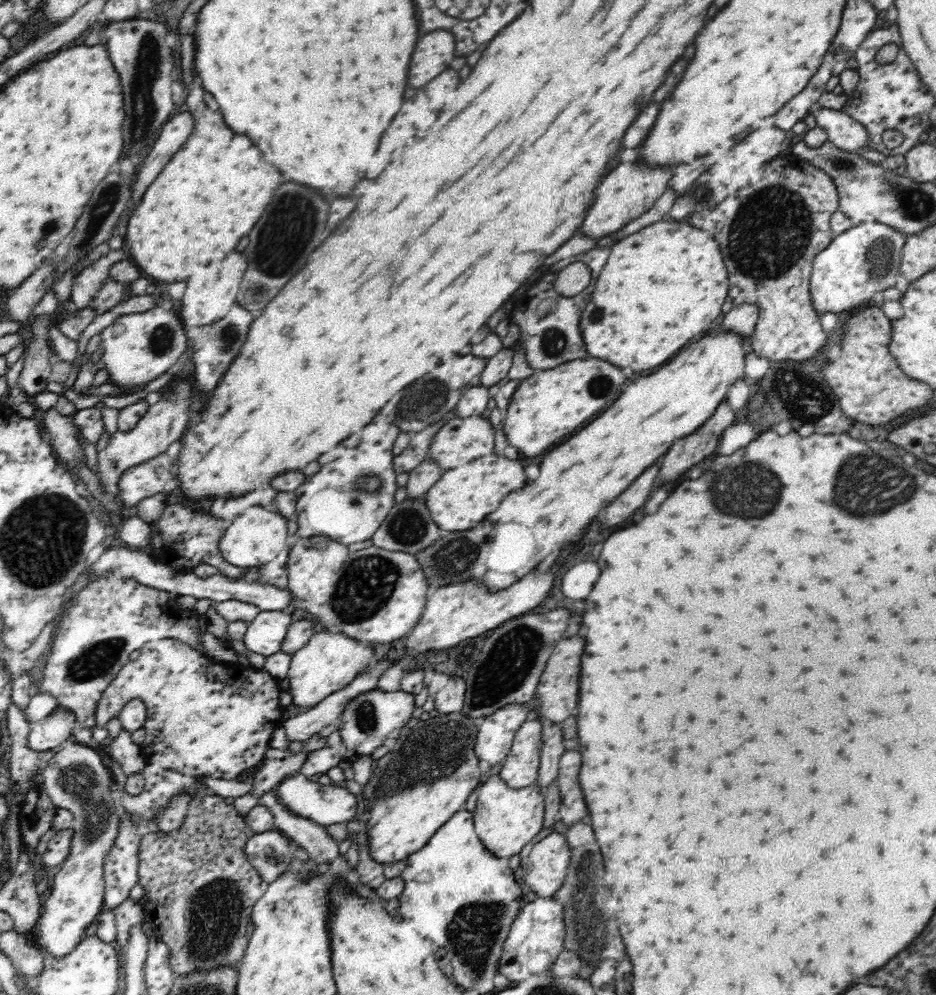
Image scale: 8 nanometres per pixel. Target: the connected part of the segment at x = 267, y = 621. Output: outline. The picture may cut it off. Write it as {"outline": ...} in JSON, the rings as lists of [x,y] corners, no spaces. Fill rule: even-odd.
{"outline":[[[260,611],[251,620],[244,636],[244,643],[248,650],[272,656],[280,652],[288,628],[292,624],[290,611]]]}

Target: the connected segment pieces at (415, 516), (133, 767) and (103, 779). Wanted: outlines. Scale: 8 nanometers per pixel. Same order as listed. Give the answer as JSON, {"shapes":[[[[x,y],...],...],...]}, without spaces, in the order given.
{"shapes":[[[[407,498],[395,504],[371,539],[378,548],[415,554],[434,544],[440,532],[426,502]]],[[[122,729],[115,739],[108,740],[112,760],[117,760],[122,767],[122,771],[128,776],[143,774],[145,760],[141,754],[141,746],[135,744],[131,733]]],[[[70,741],[56,751],[55,756],[43,770],[44,791],[56,808],[68,809],[74,815],[74,836],[72,836],[71,852],[69,858],[61,865],[60,870],[54,876],[54,884],[48,891],[49,896],[43,898],[41,915],[37,918],[36,924],[31,930],[33,942],[49,952],[54,958],[64,958],[68,956],[84,938],[86,928],[96,920],[96,916],[104,910],[103,902],[105,895],[105,880],[103,877],[103,866],[108,852],[114,846],[114,840],[118,834],[120,826],[120,816],[118,816],[118,806],[112,799],[111,785],[113,785],[113,775],[111,770],[104,765],[100,754],[94,747],[81,745],[75,741]]]]}

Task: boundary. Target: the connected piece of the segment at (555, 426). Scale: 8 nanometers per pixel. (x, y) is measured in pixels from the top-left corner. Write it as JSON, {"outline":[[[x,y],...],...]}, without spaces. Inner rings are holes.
{"outline":[[[598,358],[577,359],[552,369],[536,369],[520,381],[512,394],[502,429],[518,452],[532,458],[560,442],[566,430],[580,430],[602,412],[600,408],[608,408],[620,396],[624,382],[626,376],[618,366]]]}

